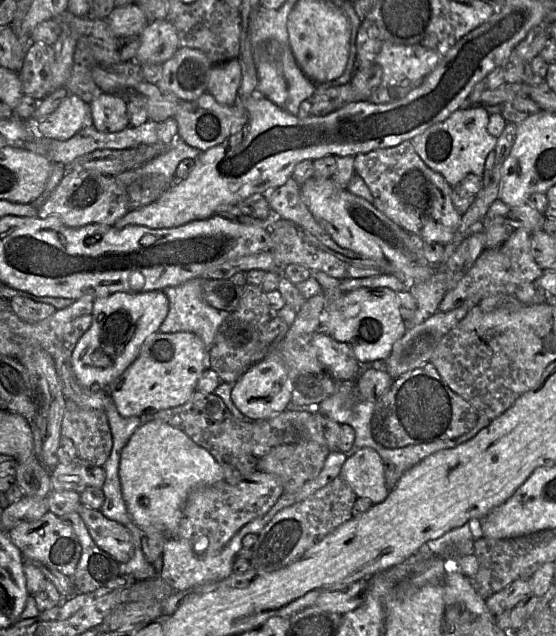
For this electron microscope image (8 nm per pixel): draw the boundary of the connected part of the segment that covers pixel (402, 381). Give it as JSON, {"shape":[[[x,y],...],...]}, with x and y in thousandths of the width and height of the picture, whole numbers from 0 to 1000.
{"shape":[[[770,569],[710,596],[705,607],[676,632],[667,660],[671,689],[696,704],[813,692],[842,681],[863,651],[835,626],[817,618],[784,579]]]}

